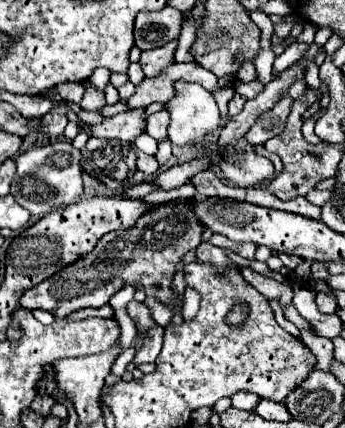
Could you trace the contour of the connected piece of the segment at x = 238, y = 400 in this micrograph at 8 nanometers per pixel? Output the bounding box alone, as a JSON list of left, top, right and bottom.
[230,391,258,411]

